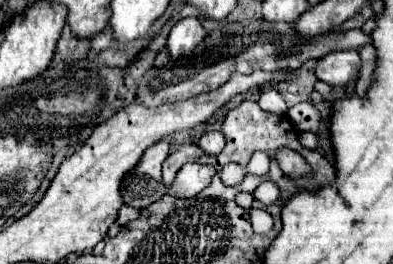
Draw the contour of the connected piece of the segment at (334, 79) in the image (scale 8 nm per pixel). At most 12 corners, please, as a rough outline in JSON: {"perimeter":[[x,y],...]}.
{"perimeter":[[357,50],[329,52],[317,78],[347,88],[361,74]]}

